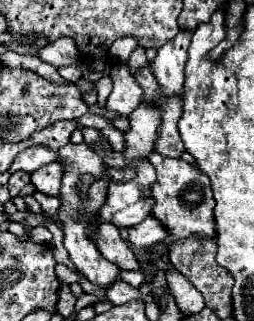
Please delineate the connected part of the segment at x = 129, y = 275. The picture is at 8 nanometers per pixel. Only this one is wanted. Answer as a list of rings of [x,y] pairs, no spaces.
[[[120,270],[120,280],[134,286],[134,288],[142,288],[146,278],[144,278],[144,274],[140,276],[140,272],[134,272],[134,270]]]

